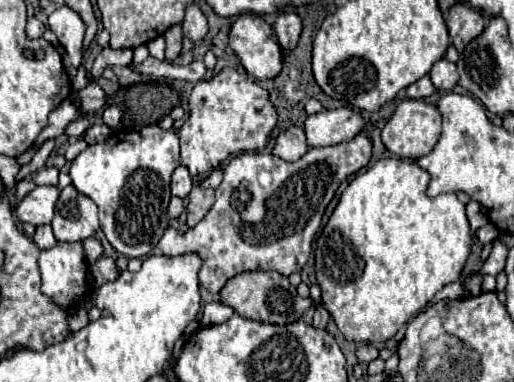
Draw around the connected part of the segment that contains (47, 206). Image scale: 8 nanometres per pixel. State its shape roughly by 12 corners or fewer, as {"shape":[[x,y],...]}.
{"shape":[[36,186],[22,198],[16,218],[50,224],[60,190]]}

